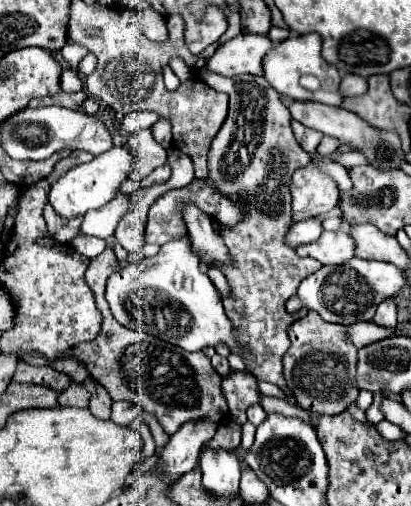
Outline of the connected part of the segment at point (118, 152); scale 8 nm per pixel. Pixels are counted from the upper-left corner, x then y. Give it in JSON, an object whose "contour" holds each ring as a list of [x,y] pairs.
{"contour":[[[113,147],[93,161],[71,167],[65,175],[61,175],[49,189],[49,203],[65,219],[75,219],[79,215],[85,215],[89,209],[99,209],[117,195],[123,179],[127,179],[137,169],[137,165],[139,159],[131,147]]]}

